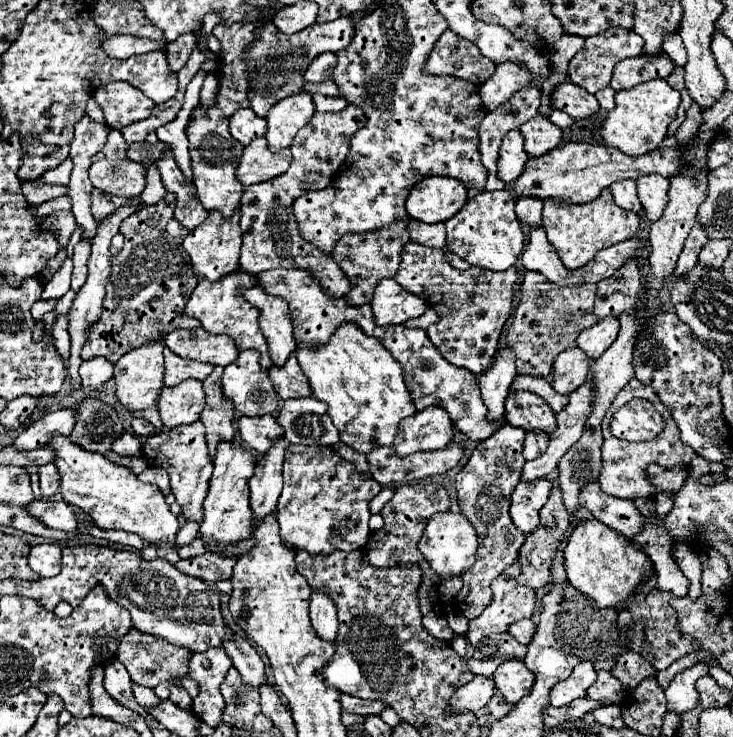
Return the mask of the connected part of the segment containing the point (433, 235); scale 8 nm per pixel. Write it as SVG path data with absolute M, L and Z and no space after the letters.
M410 220L408 232L410 232L412 240L422 246L430 246L430 248L444 248L446 246L446 230L444 230L442 222L424 224L418 220Z

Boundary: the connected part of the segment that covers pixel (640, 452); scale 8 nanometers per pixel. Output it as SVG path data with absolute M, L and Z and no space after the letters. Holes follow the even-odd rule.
M630 380L628 386L624 390L620 390L620 394L616 396L616 400L612 402L610 410L606 412L604 416L604 422L602 422L602 432L604 432L604 444L602 444L602 472L598 476L598 482L602 486L602 490L606 494L612 494L612 496L618 496L618 498L628 498L628 500L634 500L634 498L648 498L654 490L654 486L646 480L646 466L648 464L660 464L664 468L674 468L674 466L688 466L690 460L696 456L696 452L692 452L692 448L688 448L682 440L680 440L680 430L676 428L676 422L672 420L672 414L668 412L668 408L664 408L664 404L660 402L660 398L656 396L656 392L652 392L652 388L644 388L644 384L640 384L640 380ZM632 398L644 398L644 400L650 400L656 410L662 414L664 422L666 422L666 428L664 432L652 440L652 442L626 442L626 440L620 440L616 436L612 436L610 432L610 420L614 416L616 410L620 410L620 406L624 406L626 402L630 402Z

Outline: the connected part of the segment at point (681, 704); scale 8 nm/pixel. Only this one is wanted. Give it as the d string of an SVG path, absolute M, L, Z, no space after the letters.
M704 662L694 664L692 668L686 668L678 672L678 676L670 682L666 688L666 700L668 700L668 710L674 710L678 714L688 712L698 706L698 692L694 688L696 680L700 676L708 674L708 666Z

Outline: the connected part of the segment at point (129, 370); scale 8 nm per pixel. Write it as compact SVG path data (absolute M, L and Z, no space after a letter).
M152 342L152 344L142 344L140 348L134 348L132 352L124 354L116 364L114 364L114 380L116 380L116 396L126 406L130 412L134 410L146 410L156 404L160 390L164 388L164 356L162 350L166 348L164 342Z

